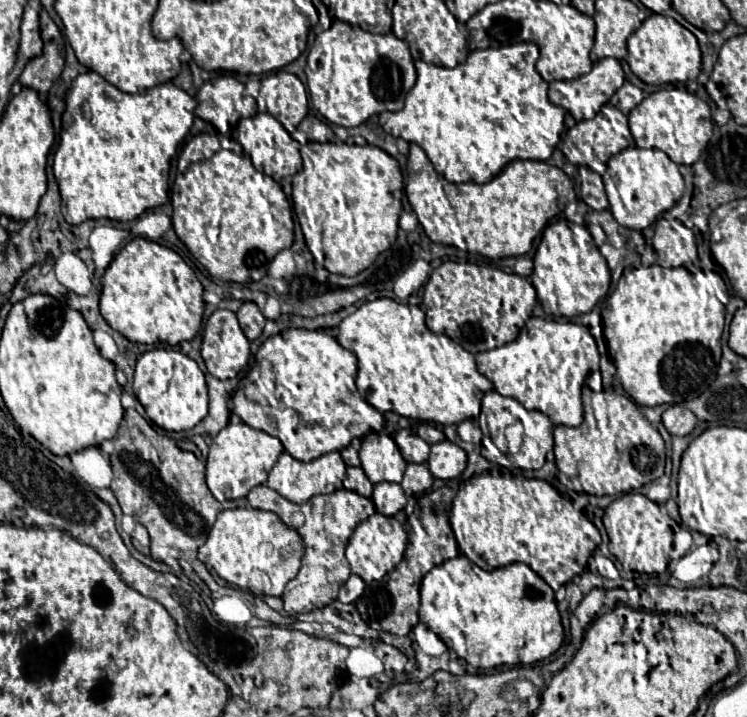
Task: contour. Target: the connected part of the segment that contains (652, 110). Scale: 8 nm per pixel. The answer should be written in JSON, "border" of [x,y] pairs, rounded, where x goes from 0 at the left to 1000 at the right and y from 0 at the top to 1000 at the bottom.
{"border":[[[888,124],[871,130],[842,158],[842,180],[853,205],[885,208],[909,230],[928,230],[954,188],[949,146],[909,124]]]}

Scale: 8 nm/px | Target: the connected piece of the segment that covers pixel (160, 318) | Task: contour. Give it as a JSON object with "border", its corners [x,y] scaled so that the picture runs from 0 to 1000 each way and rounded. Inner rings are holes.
{"border":[[[183,331],[143,372],[133,428],[141,448],[173,476],[237,481],[256,476],[269,459],[274,431],[272,397],[232,347]]]}

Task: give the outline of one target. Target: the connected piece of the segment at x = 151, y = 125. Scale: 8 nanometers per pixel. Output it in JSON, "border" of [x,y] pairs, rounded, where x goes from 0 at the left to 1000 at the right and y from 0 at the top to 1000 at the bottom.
{"border":[[[116,99],[111,105],[106,105],[92,130],[90,130],[90,152],[84,158],[84,183],[82,183],[82,197],[79,205],[74,211],[74,225],[71,225],[71,238],[74,238],[74,250],[79,255],[79,266],[82,266],[82,294],[87,300],[87,308],[92,314],[106,314],[116,305],[149,305],[149,308],[178,308],[183,305],[191,294],[205,291],[218,286],[226,278],[226,233],[229,233],[229,222],[237,213],[237,205],[245,199],[248,188],[253,185],[253,180],[258,177],[258,166],[261,166],[261,149],[264,141],[250,132],[245,124],[234,121],[232,116],[218,116],[218,119],[207,119],[205,124],[194,127],[194,130],[165,130],[159,127],[154,119],[149,119],[146,113],[141,113],[135,105],[130,105],[127,99]]]}

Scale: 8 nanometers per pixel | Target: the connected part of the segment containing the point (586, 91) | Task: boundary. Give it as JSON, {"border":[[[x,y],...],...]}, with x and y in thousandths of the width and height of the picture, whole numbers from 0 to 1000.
{"border":[[[805,82],[794,91],[794,96],[786,105],[767,112],[740,113],[739,119],[735,116],[734,137],[740,145],[760,155],[771,169],[793,166],[834,119],[834,113],[837,102],[831,96],[831,88],[826,82]]]}

